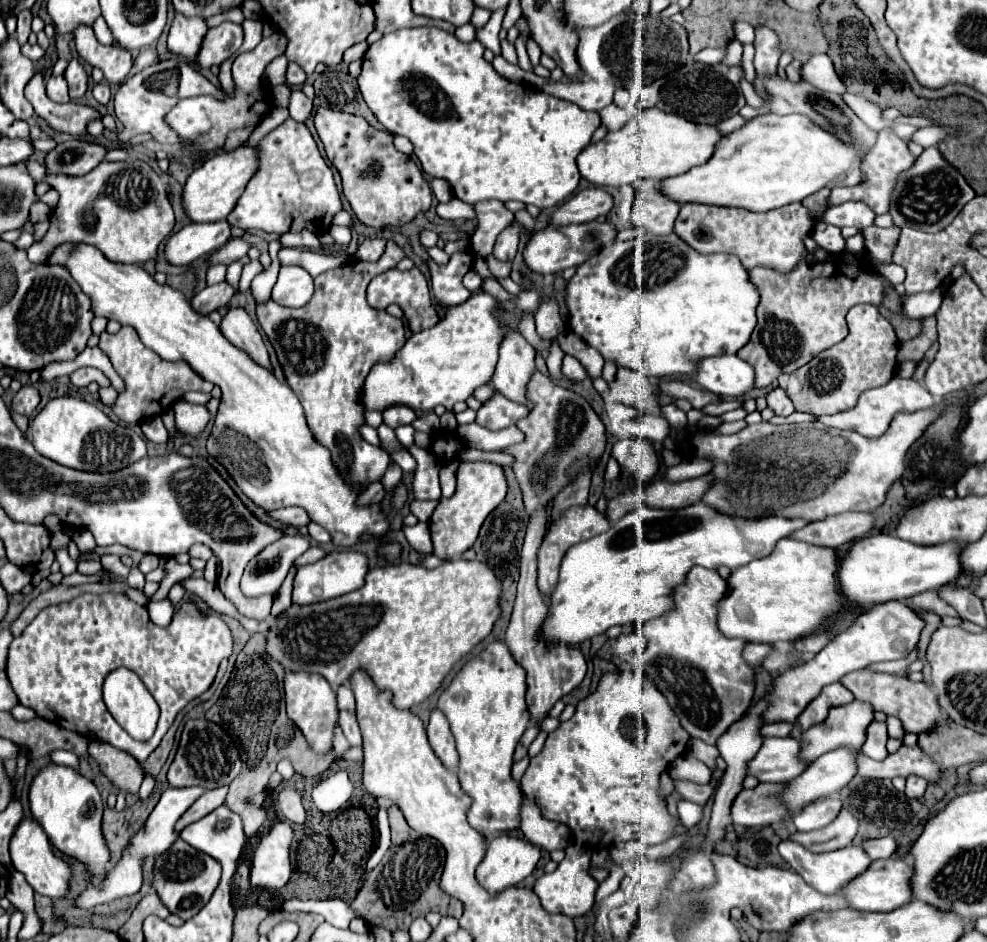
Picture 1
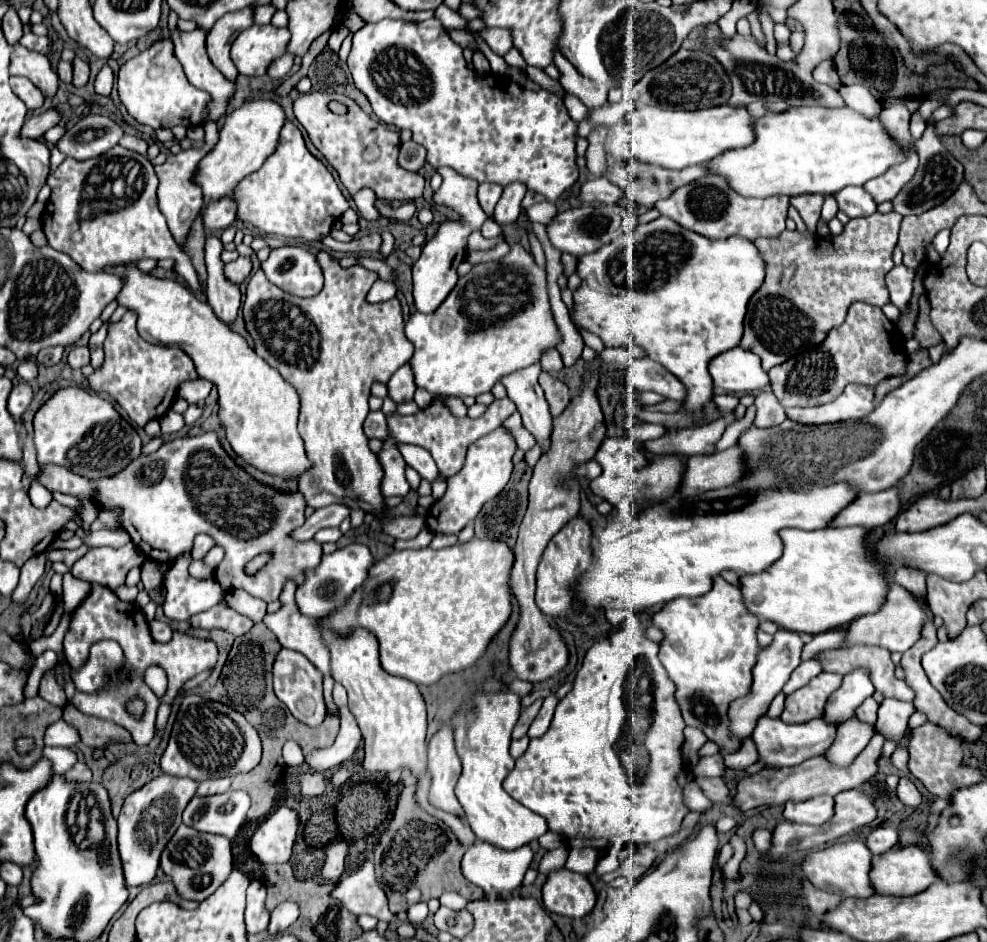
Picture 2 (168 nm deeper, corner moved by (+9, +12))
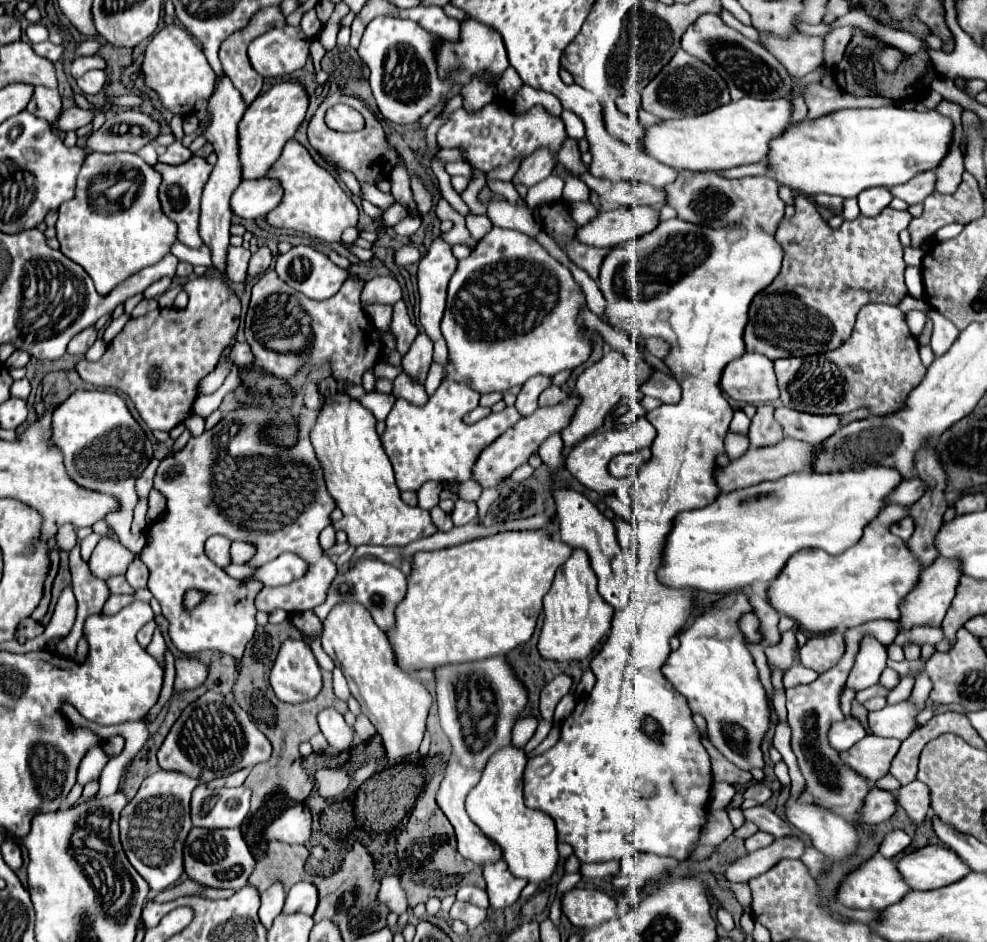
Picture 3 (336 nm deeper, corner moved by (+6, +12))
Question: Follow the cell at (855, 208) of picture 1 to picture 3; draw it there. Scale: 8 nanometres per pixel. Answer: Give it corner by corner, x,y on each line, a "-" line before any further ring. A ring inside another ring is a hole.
867,188
857,196
863,216
877,216
891,200
893,196
889,194
887,188

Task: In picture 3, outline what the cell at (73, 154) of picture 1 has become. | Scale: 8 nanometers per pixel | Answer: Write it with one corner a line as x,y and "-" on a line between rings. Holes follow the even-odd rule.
121,110
113,116
107,116
105,124
87,136
85,148
105,154
117,150
139,152
157,134
159,126
149,116
135,110

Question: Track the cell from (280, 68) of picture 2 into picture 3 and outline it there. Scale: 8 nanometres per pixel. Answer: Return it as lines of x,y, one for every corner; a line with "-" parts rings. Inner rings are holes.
316,40
316,41
311,42
309,57
313,61
315,70
317,72
321,73
322,68
320,65
320,62
321,62
323,56
325,55
325,53
326,53
326,51
323,48
323,46
321,46
319,41

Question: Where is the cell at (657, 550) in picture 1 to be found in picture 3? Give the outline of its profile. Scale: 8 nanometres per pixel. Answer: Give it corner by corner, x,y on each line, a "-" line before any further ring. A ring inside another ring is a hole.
867,466
863,470
845,470
835,474
795,472
775,482
761,482
743,490
719,494
709,506
681,512
673,520
673,528
663,546
663,564
659,582
669,588
691,588
703,592
741,590
753,582
771,582
791,554
803,548
821,548
839,554
861,538
861,530
883,508
885,496
901,482
901,474
893,468

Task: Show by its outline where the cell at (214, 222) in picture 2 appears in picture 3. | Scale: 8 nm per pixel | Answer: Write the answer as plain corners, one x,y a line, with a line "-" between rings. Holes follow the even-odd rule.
243,180
231,196
231,210
239,218
257,220
279,204
281,194
283,188
277,180

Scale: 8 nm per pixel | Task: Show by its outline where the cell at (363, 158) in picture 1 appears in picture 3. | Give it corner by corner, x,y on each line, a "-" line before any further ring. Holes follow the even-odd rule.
331,86
329,88
329,94
325,96
325,100
321,102
321,106
317,108
317,112
313,114
313,118
309,120
309,126
307,126
307,138
309,138
309,144
331,164
335,164
339,170
347,170
351,174
355,174
355,178
359,182
369,182
369,184
377,184
381,180
387,180
389,174
393,172
393,168
397,166
405,166
405,160
401,158
401,154
395,150
395,146
389,144
387,136
385,136
385,130
383,126
379,124
379,120
373,116
373,112
367,108
365,102
361,102
359,98
355,96
345,96
341,94
339,88
-
337,102
343,102
343,104
349,104
351,108
359,110
365,118
365,128
359,130
359,132
337,132
337,130
331,130
323,116
327,112
327,108
331,108
333,104

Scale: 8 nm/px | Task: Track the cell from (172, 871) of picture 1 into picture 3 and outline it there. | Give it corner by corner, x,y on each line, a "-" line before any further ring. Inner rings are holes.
191,828
183,846
183,868
185,874
201,886
239,890
241,886
245,886
249,874
253,872
255,858
251,856
239,828
229,828
229,830

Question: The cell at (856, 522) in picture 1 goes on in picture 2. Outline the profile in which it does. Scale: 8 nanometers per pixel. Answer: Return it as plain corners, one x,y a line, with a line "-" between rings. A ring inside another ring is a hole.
888,488
874,494
860,494
848,504
830,526
864,526
876,528
890,522
902,508
898,488

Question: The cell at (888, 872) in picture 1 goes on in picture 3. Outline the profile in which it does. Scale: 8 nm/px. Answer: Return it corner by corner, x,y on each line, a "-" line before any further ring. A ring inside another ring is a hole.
935,844
905,854
897,868
911,890
943,888
971,872
955,852

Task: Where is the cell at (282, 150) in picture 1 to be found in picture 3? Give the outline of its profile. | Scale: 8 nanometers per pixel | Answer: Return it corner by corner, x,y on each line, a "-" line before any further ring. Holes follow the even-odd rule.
295,138
285,144
283,154
271,166
267,178
279,180
279,184
283,186
283,200
277,208
267,212
265,218
265,222
273,228
295,230
323,242
341,242
341,232
347,226
353,226
353,220
359,218
357,206
343,192
339,182
323,166
319,166
311,158
307,148
301,146

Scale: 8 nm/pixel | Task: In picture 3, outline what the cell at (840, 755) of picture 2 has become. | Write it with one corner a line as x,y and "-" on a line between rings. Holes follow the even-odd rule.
905,700
895,706
885,706
883,710
869,712
869,730
873,736
905,740
915,728
915,710
917,708

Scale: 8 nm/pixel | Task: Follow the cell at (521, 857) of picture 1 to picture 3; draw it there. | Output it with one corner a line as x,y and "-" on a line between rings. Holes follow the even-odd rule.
501,858
495,864
481,864
483,878
487,882
487,894
491,908
507,908
511,906
521,890
527,886
527,880
519,880
507,868
507,862

